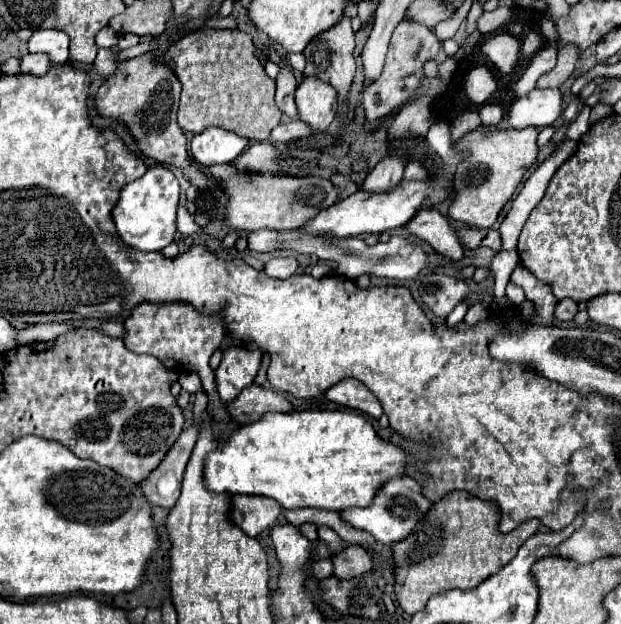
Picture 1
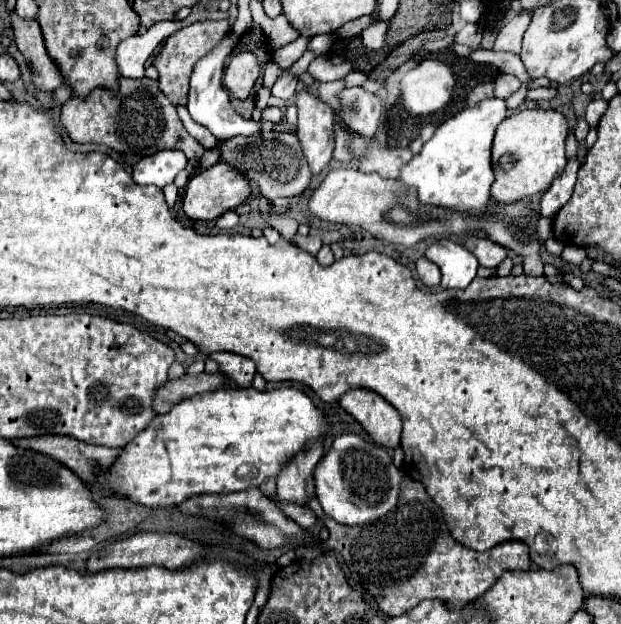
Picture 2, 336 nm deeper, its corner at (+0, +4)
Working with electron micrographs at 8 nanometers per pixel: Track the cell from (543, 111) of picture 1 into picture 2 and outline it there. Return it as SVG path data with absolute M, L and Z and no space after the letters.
M484 99L476 107L462 109L458 115L444 121L434 131L432 139L424 143L422 151L400 169L398 183L404 189L414 189L422 205L458 211L470 219L488 219L496 215L496 211L488 207L488 191L494 183L490 149L494 131L504 117L508 117L504 99Z

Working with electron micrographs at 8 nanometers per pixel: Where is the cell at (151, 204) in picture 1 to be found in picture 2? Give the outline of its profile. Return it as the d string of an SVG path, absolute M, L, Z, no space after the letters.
M158 151L156 155L144 157L134 167L132 177L138 185L156 185L158 189L164 189L186 167L186 163L188 159L182 151Z

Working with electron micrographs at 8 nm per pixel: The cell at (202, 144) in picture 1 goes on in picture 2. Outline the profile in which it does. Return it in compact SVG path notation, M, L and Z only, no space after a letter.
M230 33L228 37L224 37L222 43L218 43L204 59L200 59L200 63L196 63L192 79L190 79L190 93L188 93L188 113L190 117L204 125L216 139L230 139L236 135L254 135L262 129L264 123L278 123L282 117L282 111L278 107L268 107L268 111L262 111L262 121L254 121L254 119L244 119L240 117L232 105L230 105L230 97L228 91L222 87L222 69L224 69L224 59L226 55L234 49L234 45L238 43L238 35Z

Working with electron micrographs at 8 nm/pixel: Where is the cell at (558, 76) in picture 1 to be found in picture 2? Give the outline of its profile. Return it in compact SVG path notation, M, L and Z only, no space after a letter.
M538 87L538 89L532 89L528 93L528 99L532 99L532 101L546 101L552 97L556 97L556 91L550 87Z

